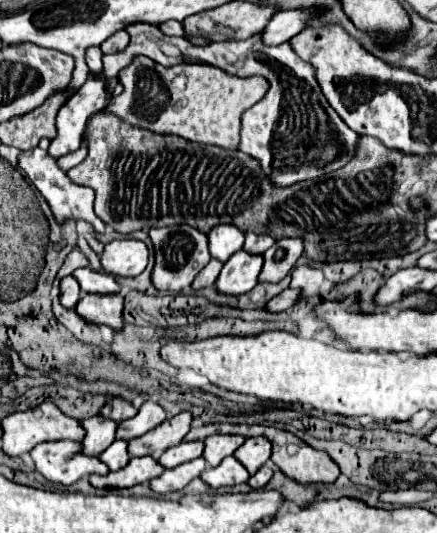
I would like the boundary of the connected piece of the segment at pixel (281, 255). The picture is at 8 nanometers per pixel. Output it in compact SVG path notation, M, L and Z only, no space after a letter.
M298 238L276 240L268 252L264 252L264 268L260 272L260 282L280 282L296 264L304 252L304 242Z

